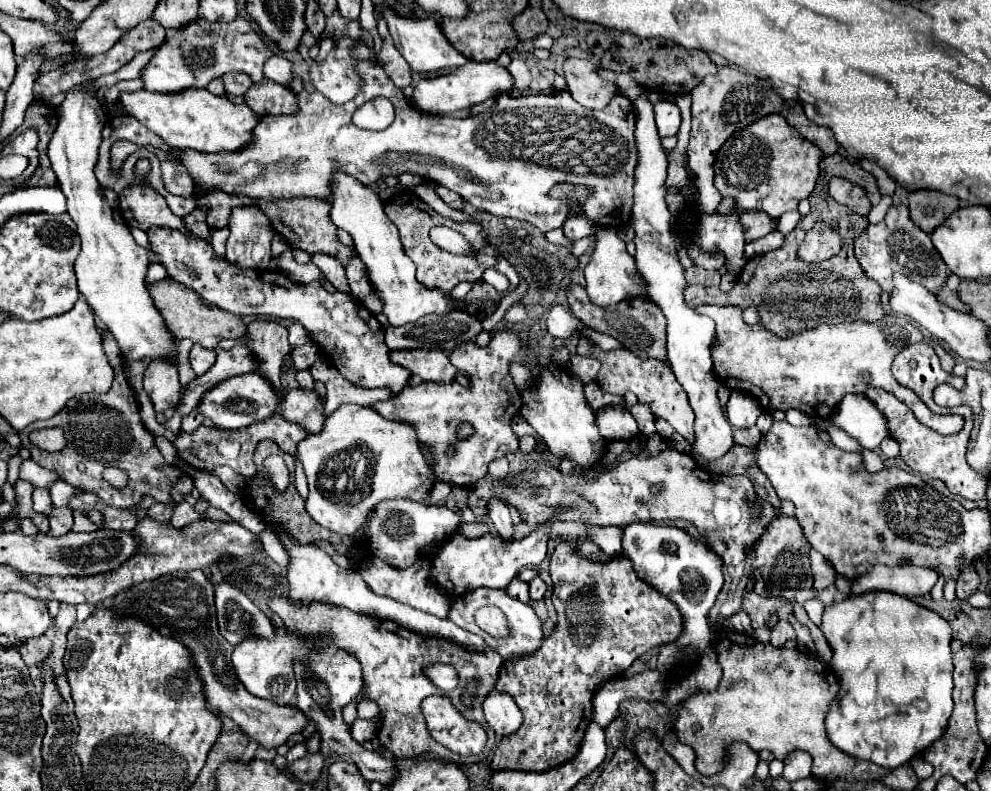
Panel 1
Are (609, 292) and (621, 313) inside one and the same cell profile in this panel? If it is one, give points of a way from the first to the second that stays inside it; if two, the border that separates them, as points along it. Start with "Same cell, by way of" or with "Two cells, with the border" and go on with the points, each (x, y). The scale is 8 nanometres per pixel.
Two cells, with the border (585, 288), (591, 303), (597, 307), (608, 307), (617, 305), (617, 303), (625, 299), (647, 296)

